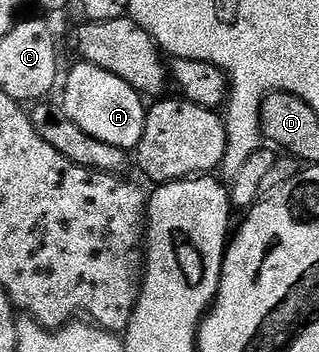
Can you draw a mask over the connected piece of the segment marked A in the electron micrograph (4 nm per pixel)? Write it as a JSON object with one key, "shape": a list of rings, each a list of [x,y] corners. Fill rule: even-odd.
{"shape":[[[79,61],[78,66],[70,70],[70,75],[65,75],[64,85],[61,87],[62,99],[60,105],[66,115],[84,128],[88,136],[96,136],[96,140],[104,140],[104,144],[116,144],[116,148],[127,152],[137,151],[140,140],[144,136],[146,111],[148,109],[143,95],[132,88],[120,76],[112,72],[104,72],[104,68],[93,66],[90,62]]]}

